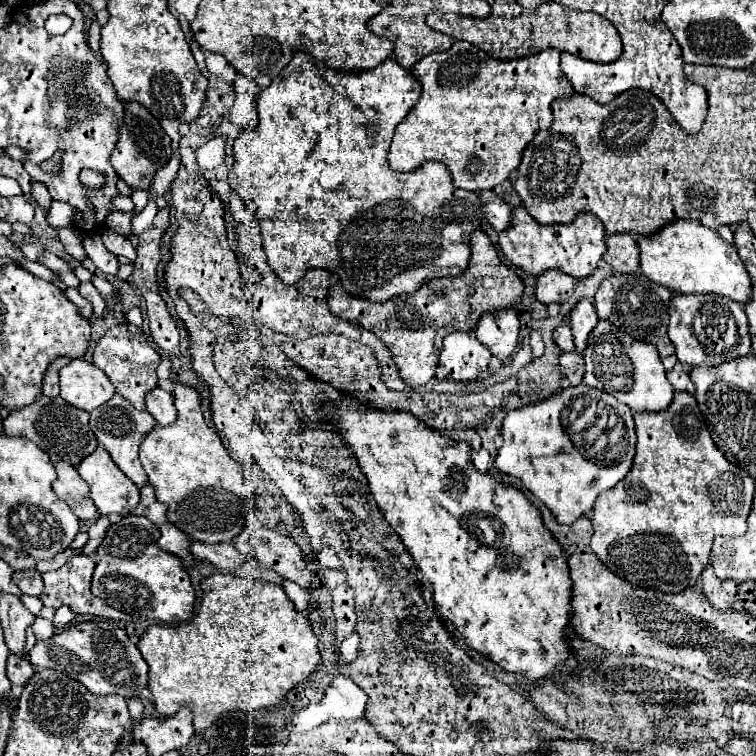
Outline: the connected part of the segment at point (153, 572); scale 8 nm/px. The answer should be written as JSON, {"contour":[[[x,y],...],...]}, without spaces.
{"contour":[[[128,514],[116,520],[96,550],[98,564],[92,578],[92,594],[130,616],[180,624],[192,618],[196,592],[182,562],[164,552],[158,540],[160,530],[148,518]]]}

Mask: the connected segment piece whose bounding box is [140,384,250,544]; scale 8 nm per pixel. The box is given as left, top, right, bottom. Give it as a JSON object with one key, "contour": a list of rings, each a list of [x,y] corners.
{"contour":[[[176,384],[174,398],[176,398],[174,404],[178,410],[176,422],[172,426],[156,426],[152,430],[152,434],[148,434],[148,438],[144,438],[144,442],[140,446],[140,462],[148,474],[150,484],[154,486],[158,502],[168,506],[168,520],[176,528],[184,530],[192,540],[200,540],[204,544],[224,542],[224,536],[226,536],[226,542],[230,542],[244,528],[246,518],[250,514],[250,510],[246,508],[248,498],[244,494],[242,466],[228,456],[216,430],[212,430],[206,424],[198,392],[190,386]]]}

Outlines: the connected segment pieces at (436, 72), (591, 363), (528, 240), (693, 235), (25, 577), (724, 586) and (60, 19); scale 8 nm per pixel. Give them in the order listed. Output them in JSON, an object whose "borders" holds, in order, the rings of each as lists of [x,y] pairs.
{"borders":[[[[454,42],[452,50],[424,56],[410,72],[420,80],[422,94],[418,104],[396,126],[388,152],[390,168],[410,172],[428,160],[438,160],[450,170],[456,188],[472,192],[492,190],[508,180],[508,176],[518,168],[522,152],[534,134],[552,126],[550,104],[556,98],[570,98],[574,94],[572,84],[566,82],[566,76],[560,70],[560,52],[554,48],[518,60],[494,60],[468,42]]],[[[598,322],[588,336],[588,348],[582,354],[586,364],[584,384],[612,394],[618,402],[630,406],[634,412],[666,410],[674,398],[674,390],[666,380],[666,372],[658,350],[652,344],[636,342],[622,330],[614,330],[610,322]]],[[[516,208],[512,226],[508,226],[504,234],[498,234],[498,244],[512,266],[522,268],[532,276],[540,276],[554,268],[574,278],[586,278],[594,274],[598,260],[606,252],[606,234],[600,220],[592,218],[592,214],[580,214],[576,222],[564,226],[540,226],[524,208]]],[[[672,222],[672,226],[666,226],[664,230],[660,230],[660,234],[656,234],[656,238],[638,238],[638,246],[640,246],[640,270],[646,278],[650,278],[652,282],[678,292],[678,294],[716,294],[716,296],[724,296],[730,298],[738,304],[746,304],[752,296],[752,280],[744,268],[744,262],[740,260],[736,246],[724,242],[718,232],[714,230],[706,230],[704,226],[700,226],[698,222]]],[[[30,570],[28,574],[16,574],[14,572],[14,582],[20,588],[22,594],[30,594],[30,596],[40,596],[44,590],[44,582],[42,582],[42,574]]],[[[708,566],[702,572],[702,594],[704,598],[710,602],[712,608],[716,608],[718,612],[726,612],[726,610],[734,610],[734,602],[736,602],[736,594],[738,594],[738,584],[736,582],[720,582],[714,574],[714,570]]],[[[62,14],[48,16],[46,18],[46,24],[44,24],[44,28],[46,28],[48,34],[66,34],[66,30],[70,26],[72,26],[72,20],[68,16],[62,16]]]]}

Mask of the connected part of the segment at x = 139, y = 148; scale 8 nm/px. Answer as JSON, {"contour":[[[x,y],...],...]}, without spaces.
{"contour":[[[126,102],[124,106],[126,106],[126,116],[124,116],[124,126],[120,128],[116,150],[112,152],[112,166],[118,172],[118,176],[132,188],[150,190],[156,170],[166,166],[166,162],[172,156],[172,146],[170,146],[172,140],[162,130],[160,122],[148,110],[144,110],[144,106],[140,106],[138,102]]]}

